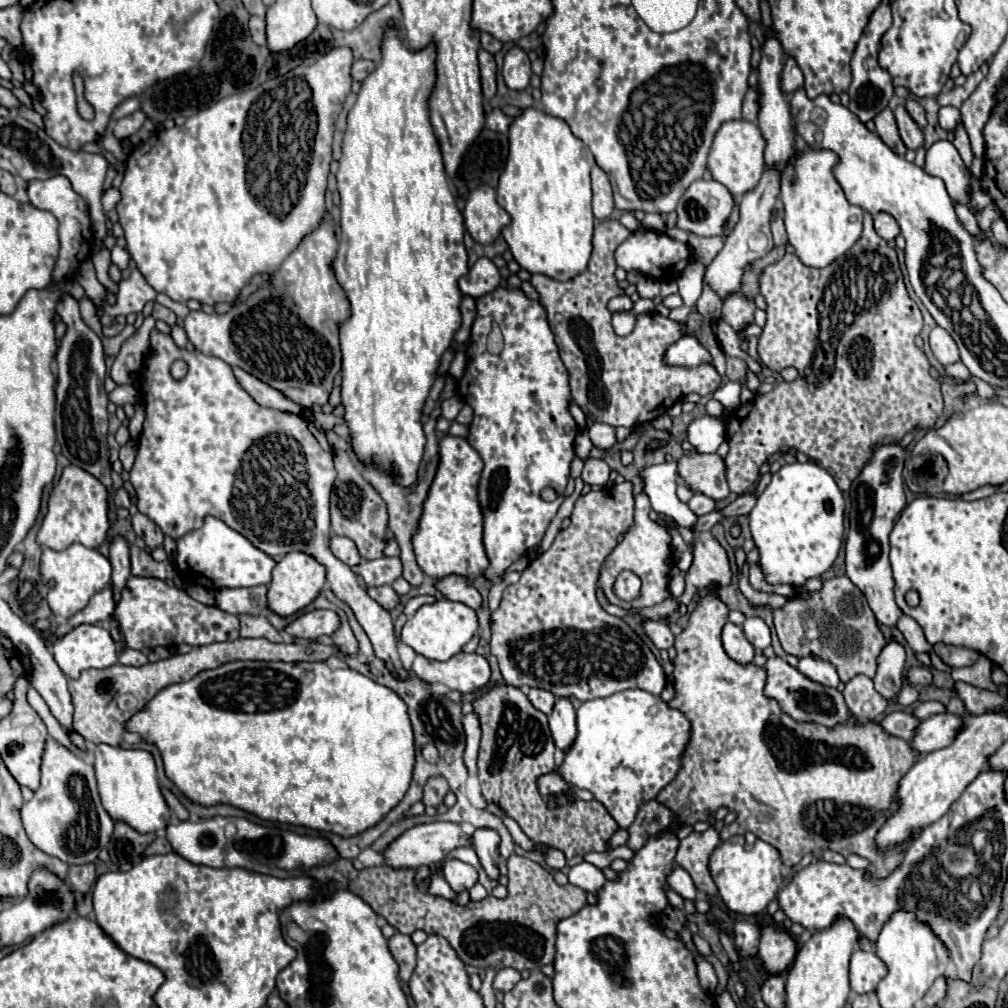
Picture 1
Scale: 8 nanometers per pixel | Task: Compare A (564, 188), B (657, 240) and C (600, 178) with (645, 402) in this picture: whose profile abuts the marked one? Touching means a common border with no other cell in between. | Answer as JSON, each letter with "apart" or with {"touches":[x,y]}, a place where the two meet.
{"A":{"touches":[580,271]},"B":{"touches":[616,247]},"C":{"touches":[604,219]}}

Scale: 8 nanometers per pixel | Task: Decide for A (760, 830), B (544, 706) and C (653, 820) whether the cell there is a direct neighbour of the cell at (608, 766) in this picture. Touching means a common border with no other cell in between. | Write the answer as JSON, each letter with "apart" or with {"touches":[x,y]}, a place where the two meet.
{"A":{"touches":[682,749]},"B":"apart","C":{"touches":[638,809]}}

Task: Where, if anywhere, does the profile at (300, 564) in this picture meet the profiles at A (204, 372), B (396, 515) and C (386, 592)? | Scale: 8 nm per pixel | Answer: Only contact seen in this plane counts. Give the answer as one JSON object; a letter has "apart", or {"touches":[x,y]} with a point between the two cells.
{"A":{"touches":[313,557]},"B":"apart","C":"apart"}

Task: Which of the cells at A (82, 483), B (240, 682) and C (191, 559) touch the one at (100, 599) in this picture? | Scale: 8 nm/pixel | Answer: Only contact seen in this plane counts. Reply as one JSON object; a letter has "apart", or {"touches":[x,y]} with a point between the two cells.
{"A":"apart","B":"apart","C":"apart"}

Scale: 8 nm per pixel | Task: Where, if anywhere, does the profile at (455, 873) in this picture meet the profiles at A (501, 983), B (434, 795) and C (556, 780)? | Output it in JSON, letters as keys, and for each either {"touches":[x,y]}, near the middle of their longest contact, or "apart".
{"A":"apart","B":"apart","C":"apart"}

